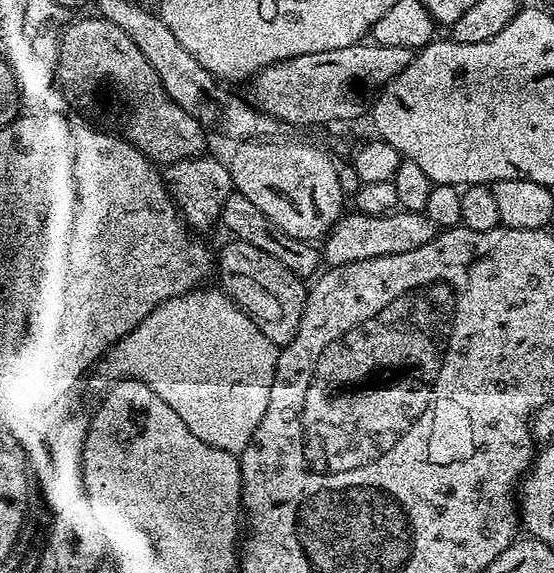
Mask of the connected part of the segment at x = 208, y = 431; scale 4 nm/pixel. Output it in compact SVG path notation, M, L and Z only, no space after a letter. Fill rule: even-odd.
M201 287L191 293L171 297L150 311L150 315L138 323L134 333L127 333L96 362L86 385L100 395L121 379L142 381L158 391L206 444L218 445L228 453L239 455L248 446L250 431L262 423L262 415L266 415L264 405L270 403L274 346L271 336L227 293L216 287L208 288Z

